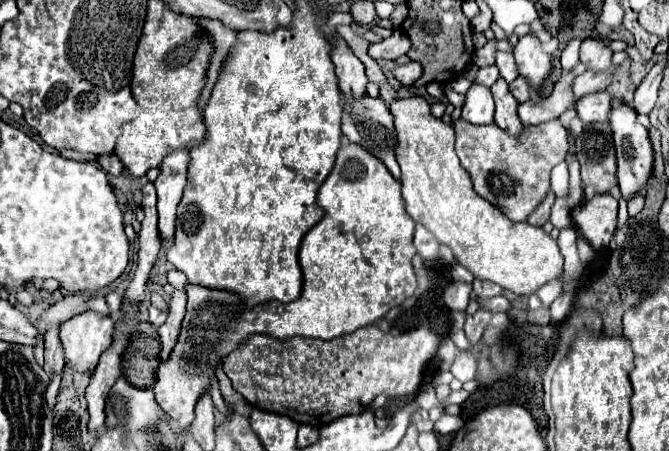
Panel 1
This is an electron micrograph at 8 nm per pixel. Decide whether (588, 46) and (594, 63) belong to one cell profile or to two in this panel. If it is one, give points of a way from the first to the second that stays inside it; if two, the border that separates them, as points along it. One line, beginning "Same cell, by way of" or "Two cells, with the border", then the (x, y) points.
Same cell, by way of (595, 55)

